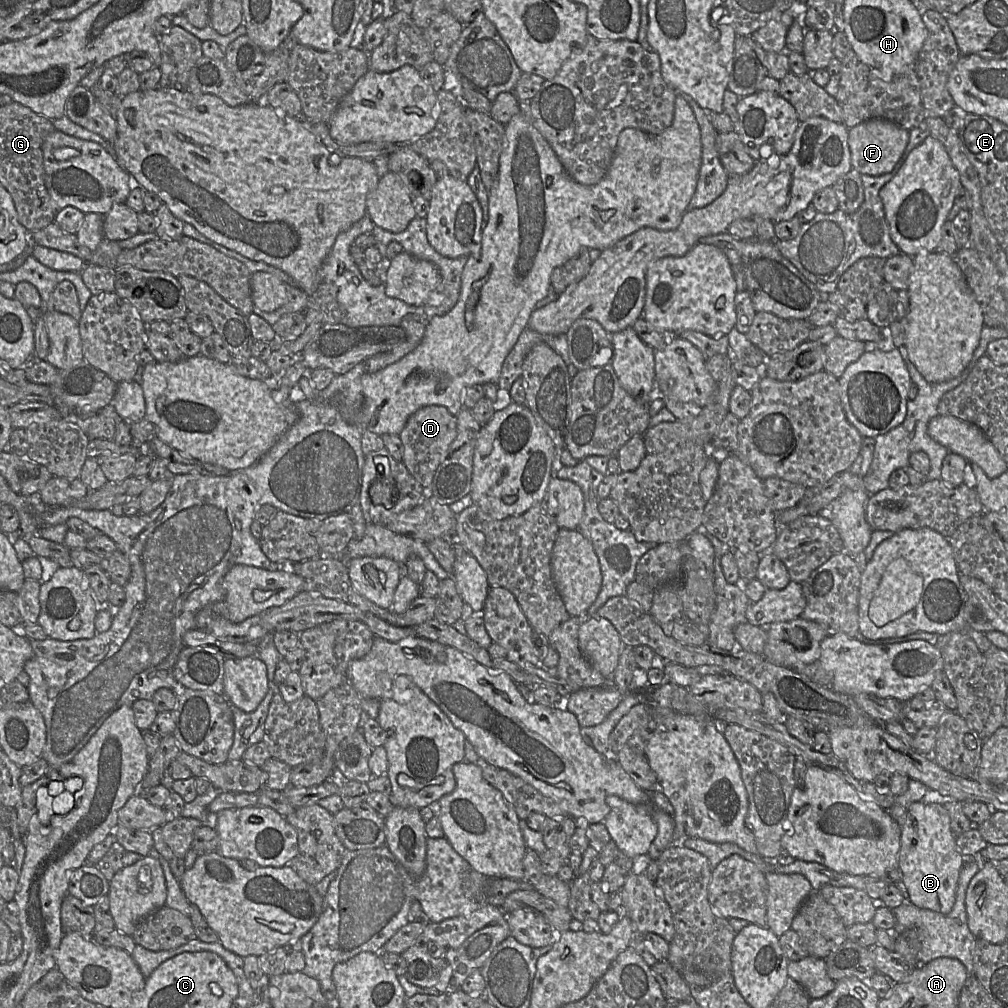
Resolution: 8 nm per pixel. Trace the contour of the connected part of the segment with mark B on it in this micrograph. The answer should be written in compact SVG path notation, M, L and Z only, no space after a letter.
M914 802L907 808L906 819L901 828L901 849L898 868L902 871L902 882L906 888L907 899L922 909L948 914L956 899L960 871L965 857L956 845L956 836L950 826L950 816L943 804Z

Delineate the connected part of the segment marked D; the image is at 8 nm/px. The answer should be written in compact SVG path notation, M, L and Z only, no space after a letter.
M425 406L409 417L404 429L399 434L403 444L402 463L423 488L431 485L435 471L445 459L456 435L456 416L452 415L444 406Z

